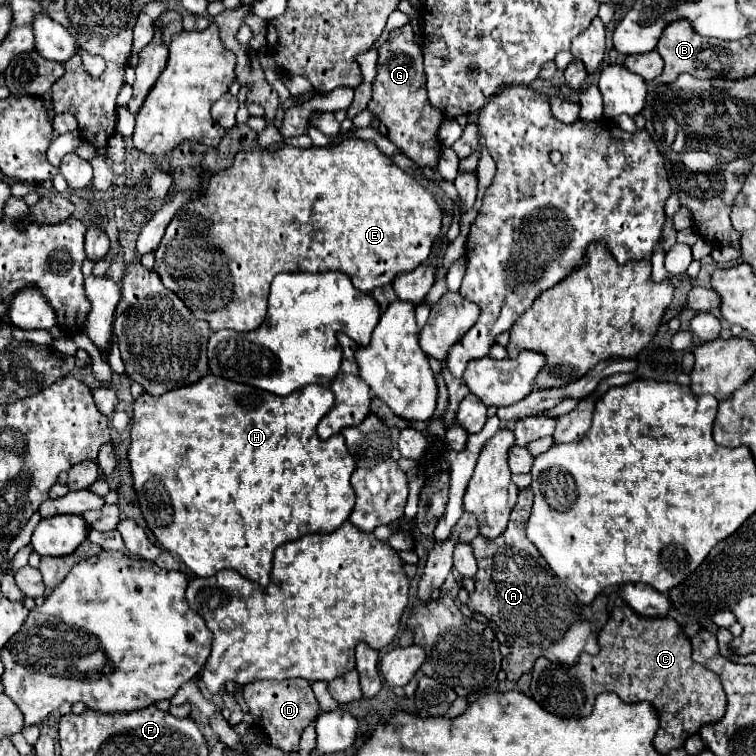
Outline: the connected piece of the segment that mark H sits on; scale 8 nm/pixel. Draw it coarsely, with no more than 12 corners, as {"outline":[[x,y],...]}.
{"outline":[[217,375],[133,403],[157,543],[267,585],[333,533],[355,461],[333,393]]}

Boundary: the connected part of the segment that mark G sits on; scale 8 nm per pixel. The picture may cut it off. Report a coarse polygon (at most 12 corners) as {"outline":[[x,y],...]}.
{"outline":[[411,25],[379,47],[369,111],[415,165],[437,169],[439,123]]}

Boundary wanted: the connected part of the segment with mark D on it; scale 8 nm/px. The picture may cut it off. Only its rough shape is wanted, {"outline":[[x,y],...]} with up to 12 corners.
{"outline":[[305,679],[243,687],[253,725],[273,747],[299,751],[319,703]]}

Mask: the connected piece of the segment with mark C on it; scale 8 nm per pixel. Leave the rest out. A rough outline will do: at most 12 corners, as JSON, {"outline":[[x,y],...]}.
{"outline":[[615,607],[599,653],[545,657],[531,697],[587,717],[595,697],[647,701],[653,747],[681,749],[725,715],[719,677],[677,621]]}

